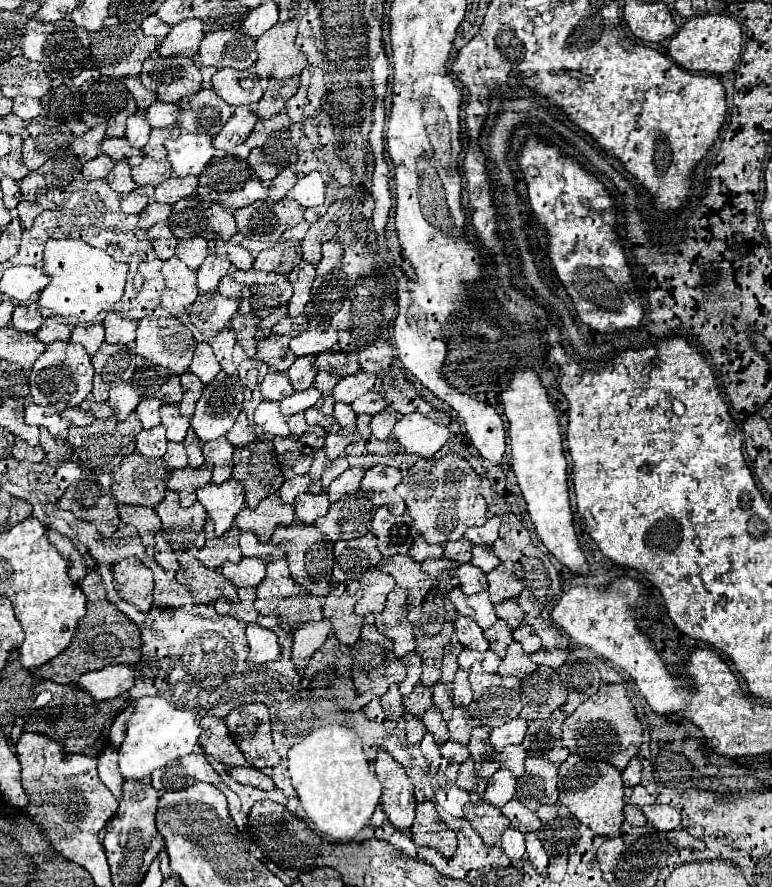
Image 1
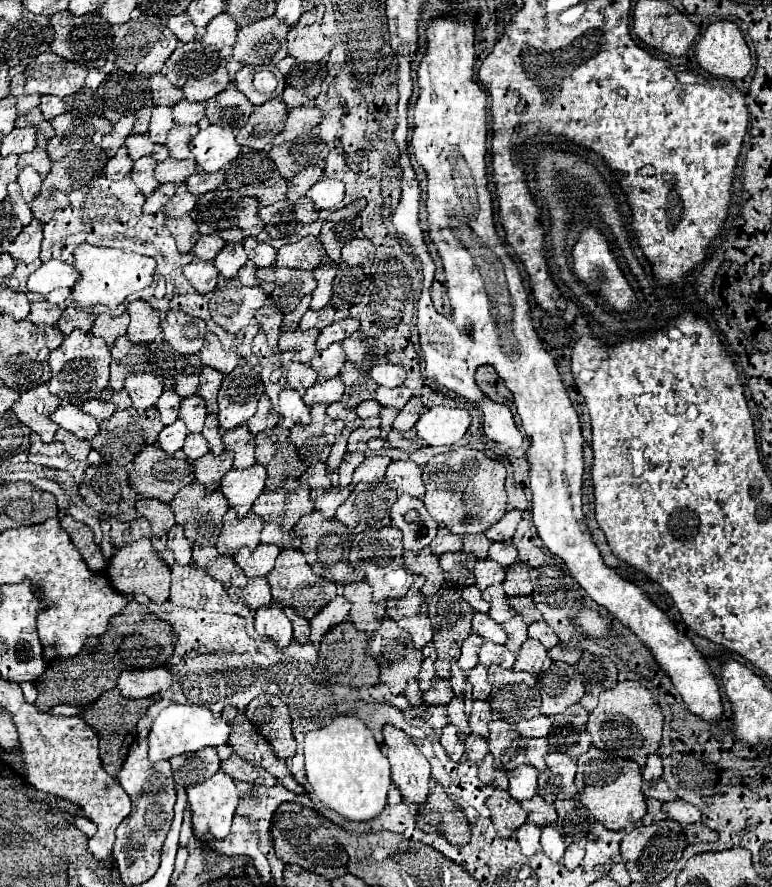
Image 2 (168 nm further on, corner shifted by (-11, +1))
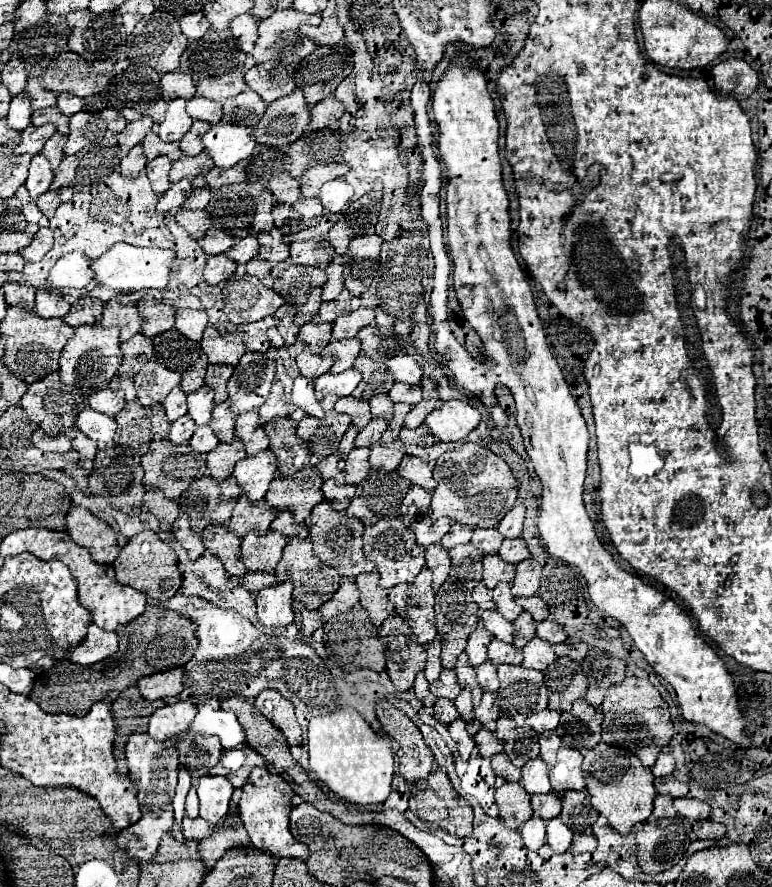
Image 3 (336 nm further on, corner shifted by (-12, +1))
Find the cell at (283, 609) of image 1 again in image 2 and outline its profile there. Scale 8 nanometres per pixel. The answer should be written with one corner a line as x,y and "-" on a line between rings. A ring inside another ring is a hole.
282,549
274,569
268,575
270,587
272,587
272,599
276,603
290,603
290,605
298,605
298,609
302,611
304,617
312,619
322,607
326,607
326,603
330,603
330,599
334,599
336,595
336,583
328,581
320,575
314,575
314,571
310,569
304,553
300,549

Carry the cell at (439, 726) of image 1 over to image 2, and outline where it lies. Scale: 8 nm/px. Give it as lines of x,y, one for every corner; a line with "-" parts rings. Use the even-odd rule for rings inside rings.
454,697
448,703
446,709
448,709
450,723
454,723
458,727
458,737
460,739
466,739
472,731
470,731
470,725
468,725
468,715
464,713
464,699
462,697

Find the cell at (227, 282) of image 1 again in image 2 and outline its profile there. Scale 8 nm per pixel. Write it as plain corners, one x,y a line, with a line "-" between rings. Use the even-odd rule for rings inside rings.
248,261
248,263
238,271
238,279
240,279
242,283
250,285
250,287
260,285
260,279
256,277
256,269
258,269
258,267
256,267
252,261

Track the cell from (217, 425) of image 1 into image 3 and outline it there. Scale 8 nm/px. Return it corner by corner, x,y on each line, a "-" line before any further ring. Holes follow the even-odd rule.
247,351
235,367
229,383
229,405
235,415
259,409
275,379
275,361
267,353

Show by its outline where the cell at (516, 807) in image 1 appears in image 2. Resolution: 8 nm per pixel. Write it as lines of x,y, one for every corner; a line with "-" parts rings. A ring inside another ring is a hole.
532,797
522,801
522,807
528,811
528,821
538,823
540,827
556,823
556,809
554,805
548,805
542,797

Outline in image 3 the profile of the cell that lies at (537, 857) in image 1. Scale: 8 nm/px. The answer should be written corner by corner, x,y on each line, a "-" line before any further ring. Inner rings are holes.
559,817
547,821
547,843
551,845
551,849
555,849
559,853
567,851
571,845
571,837
573,837
573,833
565,827
565,823

